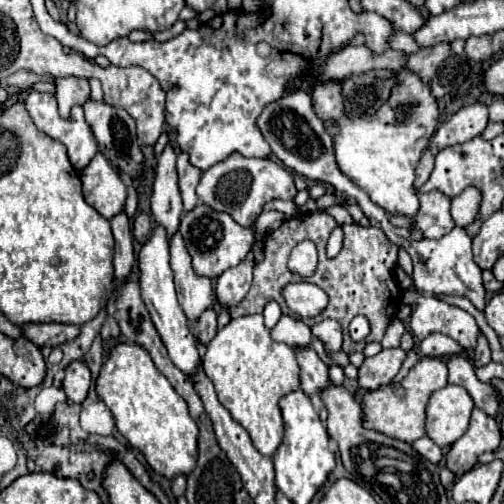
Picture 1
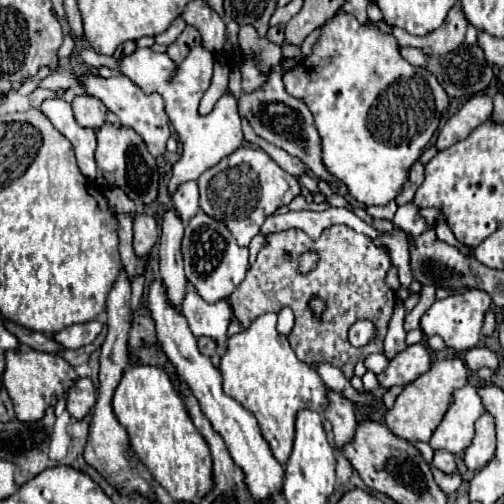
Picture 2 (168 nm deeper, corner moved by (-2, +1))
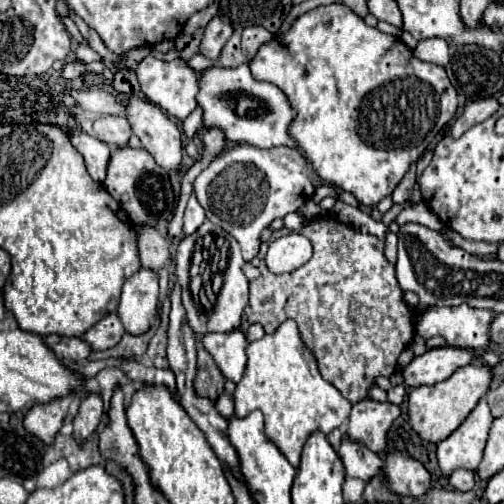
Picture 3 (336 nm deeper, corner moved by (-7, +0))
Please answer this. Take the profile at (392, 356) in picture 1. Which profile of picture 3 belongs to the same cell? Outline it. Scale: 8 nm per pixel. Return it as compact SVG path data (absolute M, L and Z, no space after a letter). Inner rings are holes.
M457 347L429 349L423 355L415 357L403 369L405 387L433 385L433 383L445 381L455 369L469 365L471 361L473 361L473 355L467 349L457 349Z

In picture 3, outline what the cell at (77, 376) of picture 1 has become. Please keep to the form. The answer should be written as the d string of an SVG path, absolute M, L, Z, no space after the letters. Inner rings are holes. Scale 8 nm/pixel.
M89 393L87 397L83 397L79 401L79 409L77 415L73 419L73 427L75 427L75 439L79 443L87 441L91 437L91 433L97 429L99 419L103 415L103 401L97 393Z

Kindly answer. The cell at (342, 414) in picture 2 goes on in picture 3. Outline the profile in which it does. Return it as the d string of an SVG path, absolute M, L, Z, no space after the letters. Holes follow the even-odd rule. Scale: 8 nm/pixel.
M343 437L337 453L343 459L349 477L359 477L363 481L369 481L371 477L381 475L383 459L377 453L371 453L371 449L367 449L365 445L359 445L359 441L351 441L351 437Z

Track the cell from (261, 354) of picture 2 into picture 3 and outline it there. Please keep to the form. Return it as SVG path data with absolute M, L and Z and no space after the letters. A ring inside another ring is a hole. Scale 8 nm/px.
M291 319L283 321L275 333L247 345L247 369L243 381L235 387L235 415L243 417L255 409L261 409L265 417L265 435L295 469L299 467L301 449L313 431L319 429L329 435L349 417L351 403L321 377L313 353L303 345Z

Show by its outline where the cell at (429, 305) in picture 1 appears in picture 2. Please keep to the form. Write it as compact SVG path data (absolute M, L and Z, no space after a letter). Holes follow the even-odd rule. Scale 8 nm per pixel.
M474 290L474 292L464 292L464 294L452 294L444 300L434 302L426 314L420 320L420 328L424 330L426 336L438 334L448 348L454 348L456 352L466 352L470 348L474 348L481 336L481 330L484 315L490 310L492 300L490 296L486 296L486 292L482 290Z

